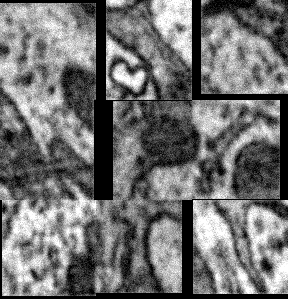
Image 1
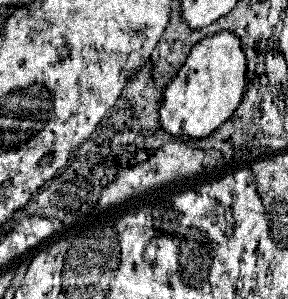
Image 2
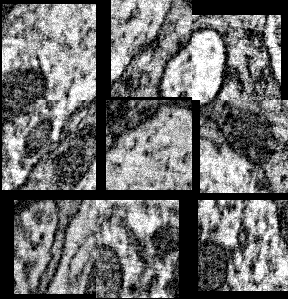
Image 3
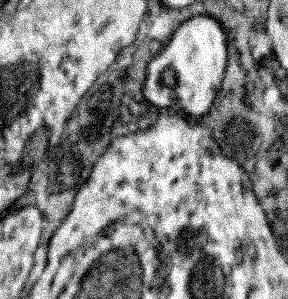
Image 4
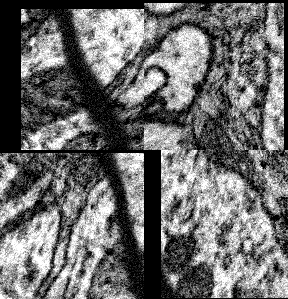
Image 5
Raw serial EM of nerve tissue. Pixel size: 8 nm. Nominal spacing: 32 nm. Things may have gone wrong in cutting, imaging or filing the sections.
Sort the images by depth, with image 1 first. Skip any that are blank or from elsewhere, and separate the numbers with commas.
1, 5, 4, 3, 2

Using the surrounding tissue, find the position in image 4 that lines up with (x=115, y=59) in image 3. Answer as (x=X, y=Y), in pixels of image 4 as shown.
(x=96, y=62)

